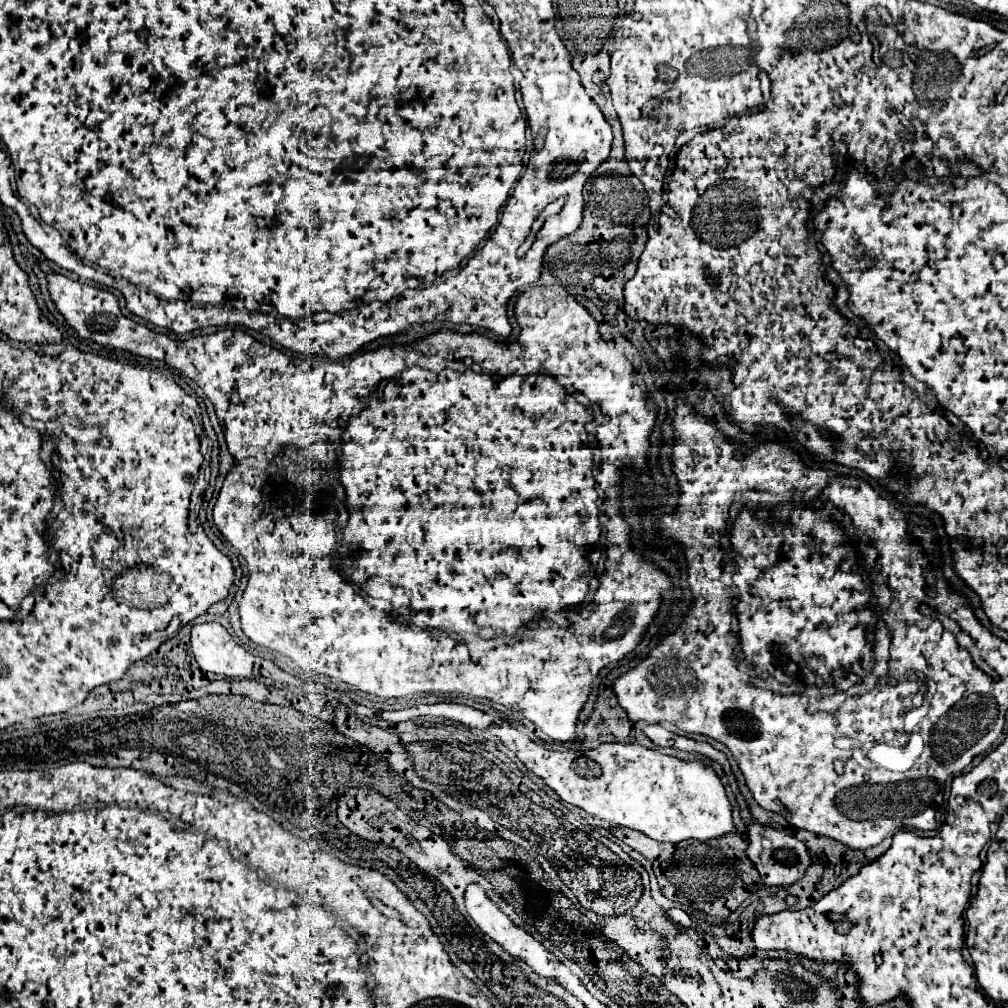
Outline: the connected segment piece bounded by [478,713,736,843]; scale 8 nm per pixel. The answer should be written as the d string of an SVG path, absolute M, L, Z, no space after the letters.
M482 713L478 729L492 729L526 769L538 775L562 801L580 807L590 815L642 831L650 839L670 843L686 839L706 841L736 831L732 823L732 805L712 767L704 767L698 761L680 761L634 743L602 743L590 751L548 751L524 733L512 729L508 721L490 725L484 717L490 721L490 717L496 715Z

